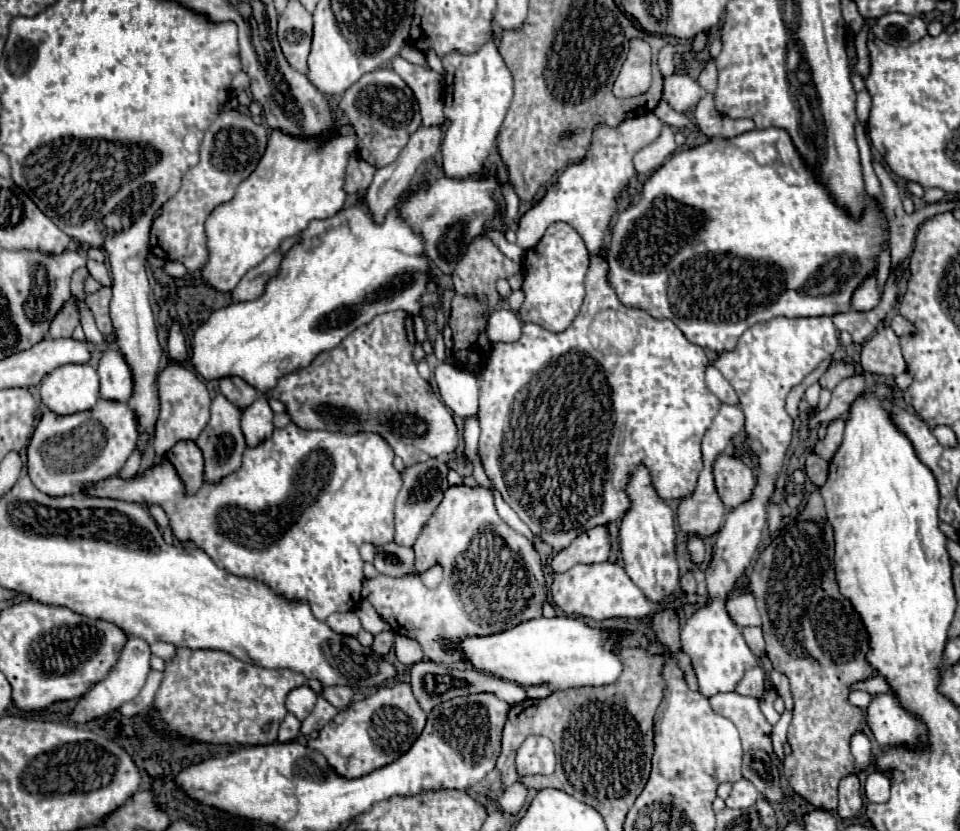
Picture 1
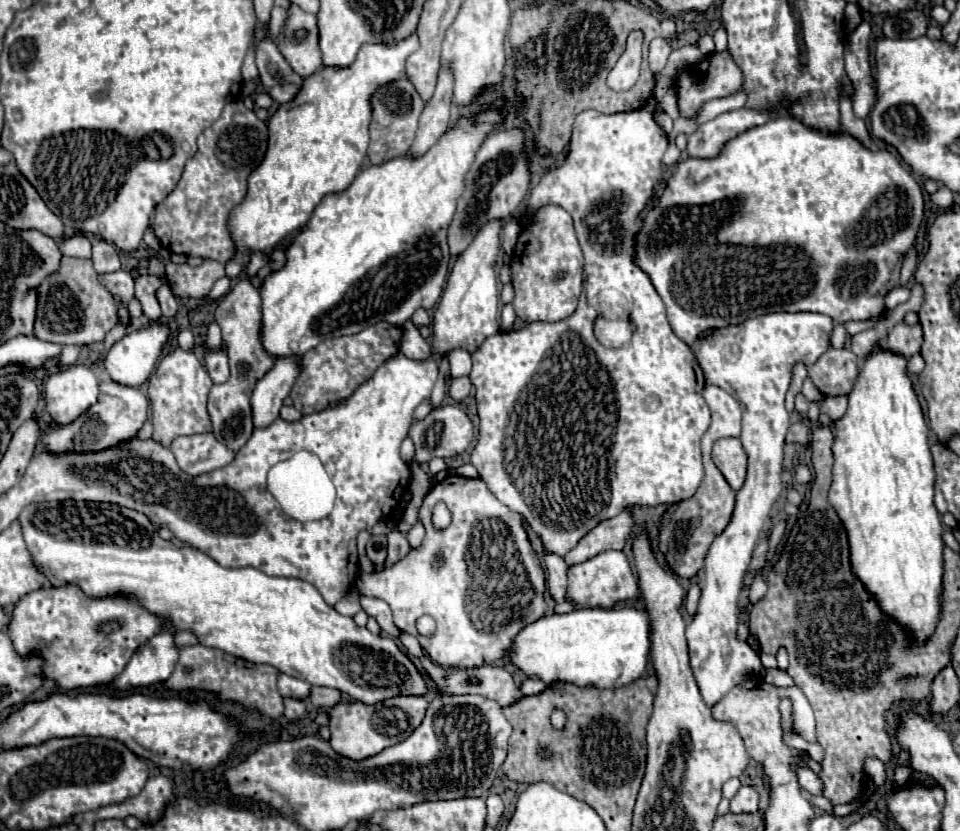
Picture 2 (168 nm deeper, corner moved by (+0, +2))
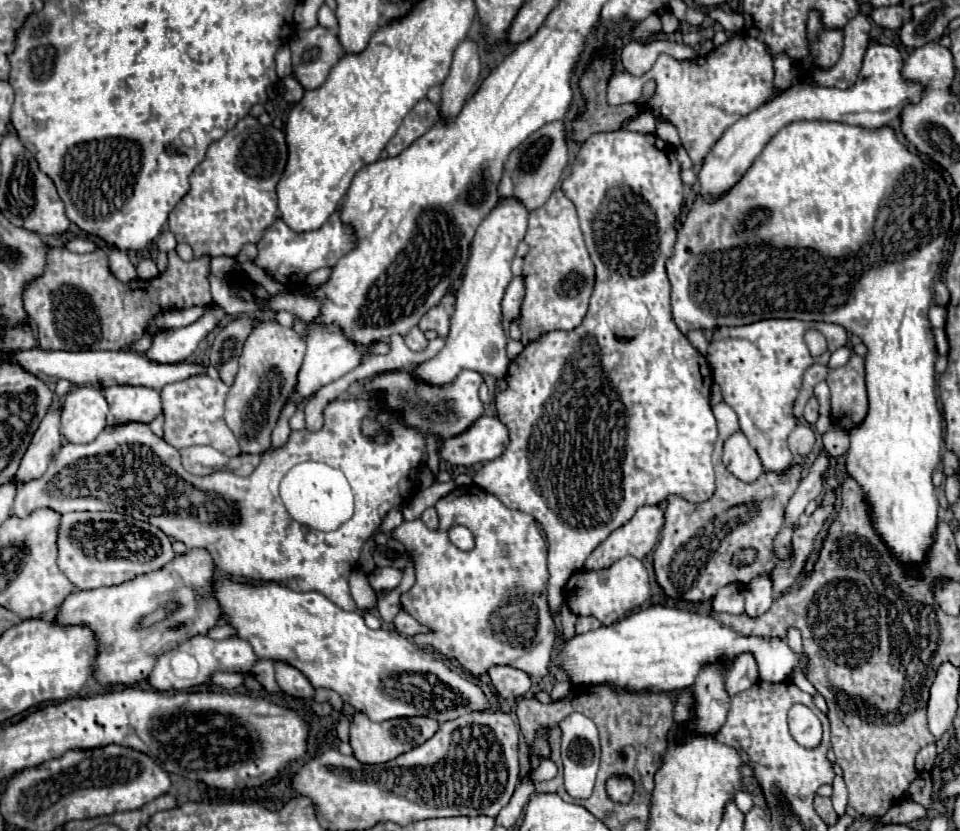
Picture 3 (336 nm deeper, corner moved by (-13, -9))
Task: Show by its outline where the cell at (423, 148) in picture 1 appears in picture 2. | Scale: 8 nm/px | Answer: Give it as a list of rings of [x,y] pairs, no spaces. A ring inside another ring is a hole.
[[[443,66],[439,70],[437,88],[431,100],[425,104],[425,110],[421,112],[419,130],[411,144],[409,154],[421,156],[425,154],[449,128],[451,122],[451,96],[453,96],[453,72],[449,66]]]

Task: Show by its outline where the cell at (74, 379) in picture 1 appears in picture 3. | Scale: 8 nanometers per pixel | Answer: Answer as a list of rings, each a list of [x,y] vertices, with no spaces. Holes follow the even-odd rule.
[[[74,387],[62,405],[62,435],[70,443],[90,443],[106,427],[108,403],[100,387]]]

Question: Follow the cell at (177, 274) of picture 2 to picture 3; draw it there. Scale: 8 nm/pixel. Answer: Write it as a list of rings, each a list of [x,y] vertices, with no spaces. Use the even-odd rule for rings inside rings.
[[[52,247],[44,275],[24,289],[24,307],[38,325],[38,345],[42,349],[120,351],[142,337],[154,315],[194,305],[208,307],[212,303],[210,283],[206,279],[208,269],[210,257],[182,261],[176,251],[170,251],[168,271],[164,275],[150,281],[120,283],[110,273],[108,257],[102,249],[80,255],[64,247]]]

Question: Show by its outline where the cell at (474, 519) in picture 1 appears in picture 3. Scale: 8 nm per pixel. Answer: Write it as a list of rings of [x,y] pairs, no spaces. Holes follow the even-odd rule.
[[[454,489],[436,503],[440,529],[430,531],[421,518],[404,521],[392,531],[392,539],[404,543],[408,553],[414,557],[416,583],[400,597],[402,609],[410,613],[420,625],[432,629],[430,635],[414,635],[414,643],[422,649],[432,647],[446,659],[456,659],[462,669],[474,677],[482,677],[494,665],[508,665],[524,671],[530,677],[544,677],[552,661],[552,649],[556,639],[556,627],[552,621],[550,607],[546,603],[546,583],[548,583],[548,561],[546,543],[538,531],[536,521],[522,513],[504,507],[498,497],[488,491],[474,493],[472,489]],[[454,525],[464,525],[474,535],[474,549],[458,549],[446,535]]]

